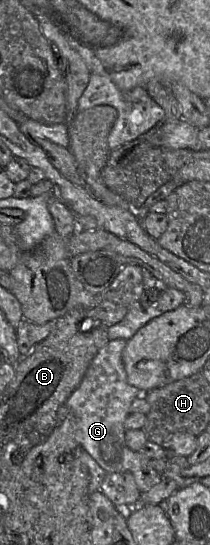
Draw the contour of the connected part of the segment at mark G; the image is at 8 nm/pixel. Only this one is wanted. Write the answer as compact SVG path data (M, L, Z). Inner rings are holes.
M124 339L108 341L93 358L81 383L66 402L67 408L74 415L76 421L75 440L107 473L133 473L144 467L152 467L162 474L168 468L166 459L147 458L139 451L131 450L125 443L126 429L124 423L129 414L132 401L140 394L137 388L127 382L127 375L122 361L122 352L126 343L127 341Z

